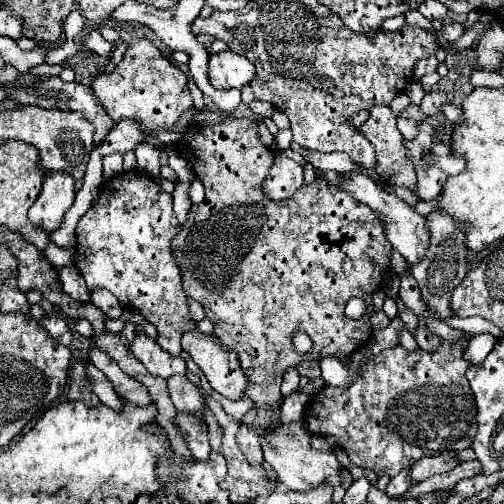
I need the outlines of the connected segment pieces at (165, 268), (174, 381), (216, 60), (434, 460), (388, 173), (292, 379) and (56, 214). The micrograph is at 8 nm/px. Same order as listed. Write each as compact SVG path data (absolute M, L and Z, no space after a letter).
M127 171L105 181L95 205L79 219L75 227L75 267L89 291L111 291L125 307L139 311L157 327L157 343L165 351L181 355L181 333L193 331L197 325L187 317L187 295L171 253L173 235L177 235L173 197L155 179L139 171Z
M173 375L167 379L167 391L177 411L199 411L203 415L205 397L197 391L197 387L185 375Z
M221 51L209 57L207 75L213 87L221 87L221 89L237 87L239 89L255 77L255 67L243 55L237 55L233 51Z
M443 453L443 455L433 455L433 457L429 457L429 459L419 459L419 461L413 463L413 467L411 467L411 479L423 481L425 477L451 471L451 469L457 467L459 463L461 463L461 461L459 461L457 453L453 453L453 457L449 457L449 455Z
M377 105L371 109L371 117L361 125L359 131L375 147L375 171L379 177L389 185L415 191L417 177L413 175L413 167L409 167L409 159L405 157L403 135L399 133L395 121L397 115L387 105Z
M291 367L291 369L287 369L287 371L285 371L285 375L283 375L281 395L283 395L283 397L287 397L289 393L293 393L293 391L297 391L297 389L299 389L299 373L297 373L297 369L295 369L295 367Z
M53 171L45 177L43 189L29 209L29 221L43 227L47 233L55 231L75 199L75 179L65 171Z

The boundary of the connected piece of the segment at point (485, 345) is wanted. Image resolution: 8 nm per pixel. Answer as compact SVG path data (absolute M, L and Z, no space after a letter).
M481 333L481 335L473 335L467 349L465 349L465 359L469 359L471 363L481 363L489 351L495 345L495 337L491 333Z

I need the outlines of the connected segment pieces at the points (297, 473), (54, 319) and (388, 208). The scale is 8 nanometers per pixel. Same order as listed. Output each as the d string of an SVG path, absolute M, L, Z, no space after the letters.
M291 421L291 423L273 425L261 437L261 447L263 447L263 453L265 453L265 461L273 467L279 481L285 483L291 491L307 491L307 489L317 487L321 481L327 479L335 487L333 501L339 503L339 501L343 501L343 495L345 495L345 489L341 487L341 477L339 477L341 465L337 463L337 459L331 451L311 449L311 433L305 427L307 427L305 421Z
M47 315L47 317L41 319L39 323L41 323L43 329L49 331L51 337L55 337L55 339L61 337L61 343L63 343L63 345L67 345L67 347L71 345L71 339L73 339L71 329L69 329L69 325L67 325L61 317L57 317L57 315Z
M345 173L345 179L339 181L339 187L345 187L345 191L349 191L349 195L353 195L357 201L365 203L367 207L371 207L375 213L379 213L379 219L381 219L381 223L385 227L385 233L387 233L389 243L393 245L393 249L397 249L405 257L405 261L409 265L415 265L415 263L419 263L425 257L425 251L429 249L429 229L427 229L425 217L419 215L411 205L407 205L397 195L383 191L367 175Z

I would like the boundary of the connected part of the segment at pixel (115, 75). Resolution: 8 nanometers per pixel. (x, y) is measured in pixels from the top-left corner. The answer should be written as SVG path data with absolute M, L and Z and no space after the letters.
M147 37L135 39L125 51L117 69L113 73L97 75L91 89L113 121L139 121L145 131L173 129L179 121L179 111L187 111L193 103L187 87L187 75L173 65Z

